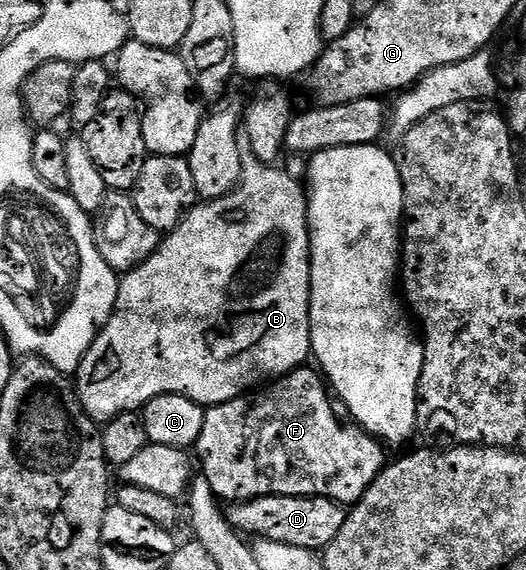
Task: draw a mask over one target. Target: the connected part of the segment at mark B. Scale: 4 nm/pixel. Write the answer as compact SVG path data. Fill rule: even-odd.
M243 129L238 133L238 145L242 157L240 184L226 197L197 202L196 206L185 215L184 220L173 231L163 236L160 248L141 267L127 272L120 279L114 309L110 312L106 325L98 333L94 345L90 345L86 357L82 357L82 365L76 369L74 376L76 395L80 398L84 412L91 419L107 421L118 417L124 411L139 412L151 399L159 395L181 395L190 397L190 401L199 403L205 408L217 407L220 403L241 398L249 390L248 386L252 386L252 389L259 388L309 362L308 359L312 355L310 325L312 252L308 250L308 196L302 183L300 187L299 181L294 176L279 171L279 166L263 163L258 161L258 157L254 157L250 149L250 137L246 137Z

